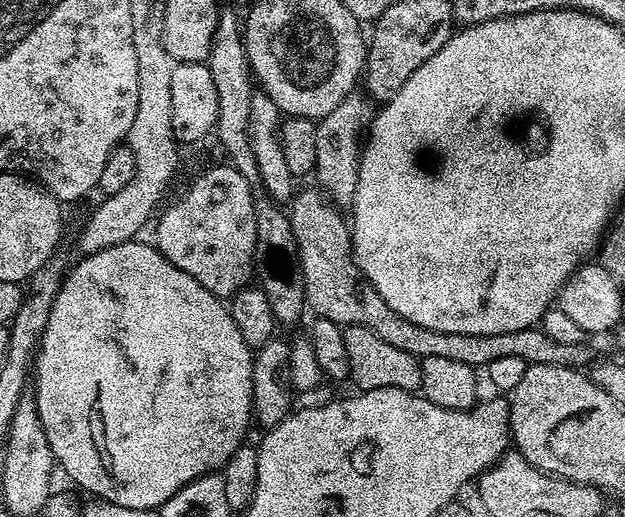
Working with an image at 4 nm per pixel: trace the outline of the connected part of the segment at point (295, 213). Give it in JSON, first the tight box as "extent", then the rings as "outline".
{"extent":[288,188,596,371],"outline":[[[300,188],[293,194],[288,205],[288,216],[292,223],[292,235],[298,248],[300,271],[304,275],[304,295],[309,312],[314,317],[332,319],[332,323],[343,327],[359,325],[368,327],[384,343],[392,343],[400,351],[416,358],[435,357],[452,359],[452,363],[464,363],[478,371],[493,360],[515,356],[527,365],[568,365],[586,367],[595,360],[596,354],[586,343],[573,345],[570,342],[554,342],[541,327],[531,327],[524,331],[512,331],[504,335],[464,335],[445,333],[420,327],[404,319],[376,291],[376,287],[363,277],[354,261],[352,252],[352,229],[341,217],[339,206],[331,201],[321,188]]]}

